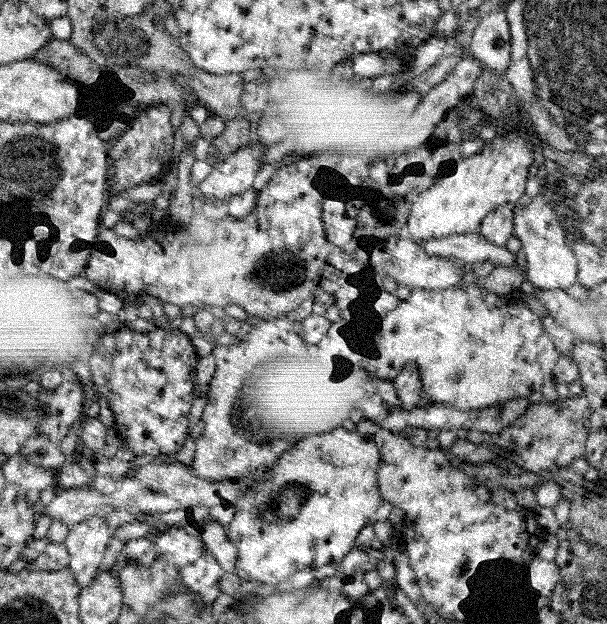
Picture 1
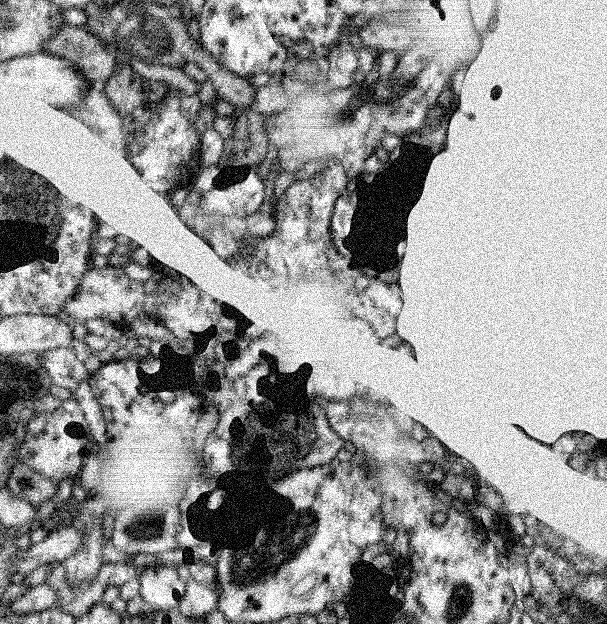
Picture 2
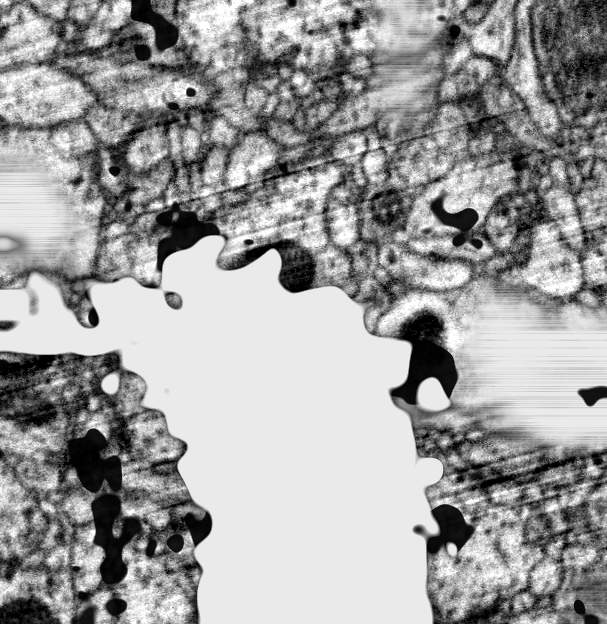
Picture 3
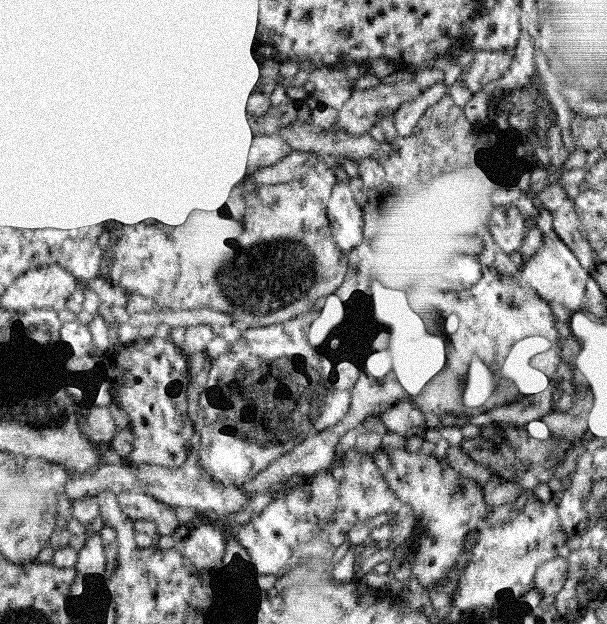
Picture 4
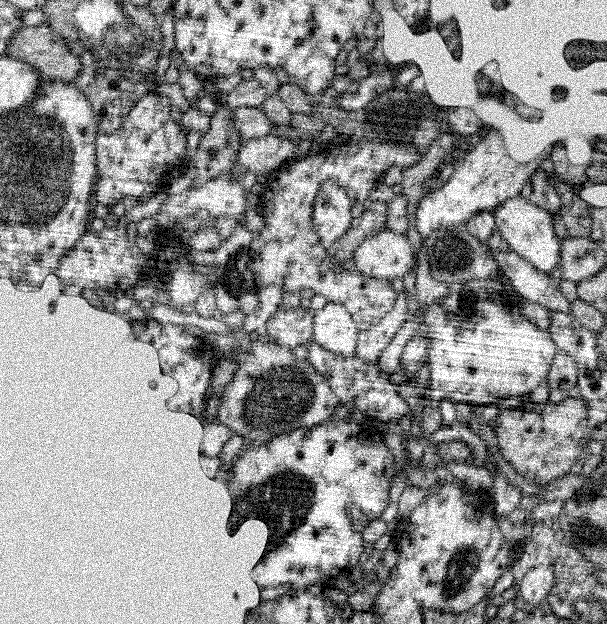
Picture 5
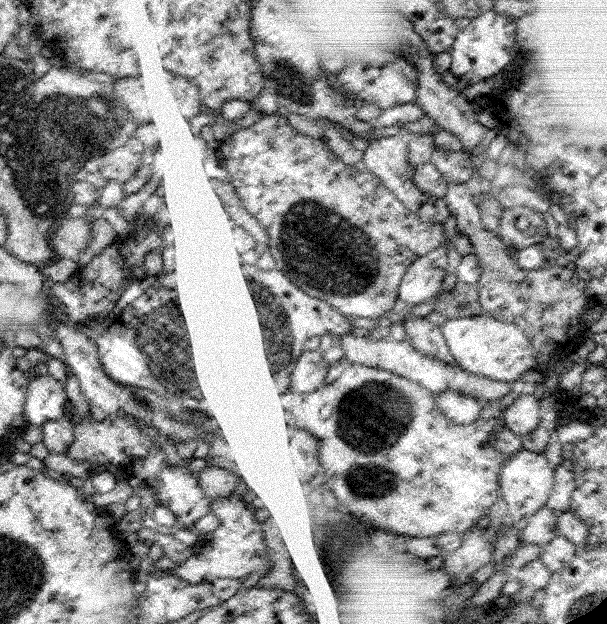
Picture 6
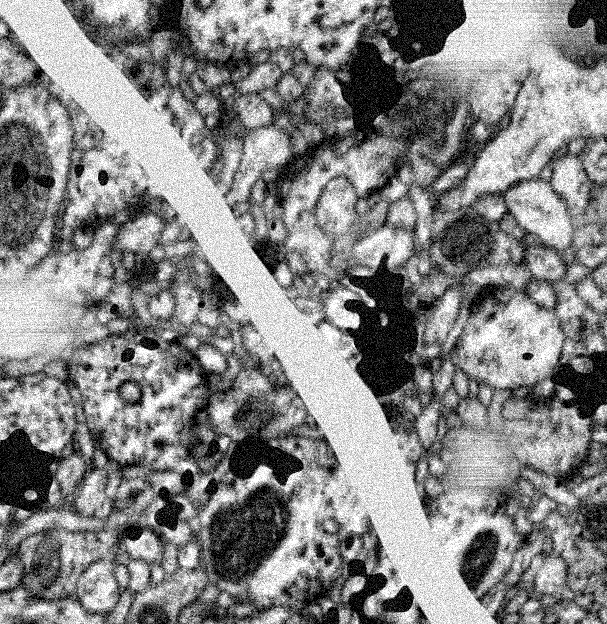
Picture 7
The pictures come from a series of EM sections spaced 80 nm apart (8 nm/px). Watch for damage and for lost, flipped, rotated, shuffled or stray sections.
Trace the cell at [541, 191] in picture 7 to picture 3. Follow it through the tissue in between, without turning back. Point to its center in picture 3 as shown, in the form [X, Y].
[553, 269]

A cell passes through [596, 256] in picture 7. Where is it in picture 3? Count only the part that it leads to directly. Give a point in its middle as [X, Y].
[600, 273]

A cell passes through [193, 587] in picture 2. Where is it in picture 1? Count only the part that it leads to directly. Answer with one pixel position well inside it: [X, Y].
[202, 577]

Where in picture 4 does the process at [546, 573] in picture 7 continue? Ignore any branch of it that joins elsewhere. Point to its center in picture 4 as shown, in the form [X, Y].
[550, 578]

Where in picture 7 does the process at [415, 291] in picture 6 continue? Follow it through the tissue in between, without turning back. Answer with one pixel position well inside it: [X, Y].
[335, 211]

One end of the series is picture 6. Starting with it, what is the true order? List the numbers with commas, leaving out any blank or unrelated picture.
6, 4, 3, 1, 2, 5, 7

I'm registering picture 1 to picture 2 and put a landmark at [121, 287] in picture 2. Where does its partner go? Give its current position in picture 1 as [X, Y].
[124, 251]

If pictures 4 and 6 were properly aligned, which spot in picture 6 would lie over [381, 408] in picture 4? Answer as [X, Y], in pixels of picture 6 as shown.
[305, 424]

